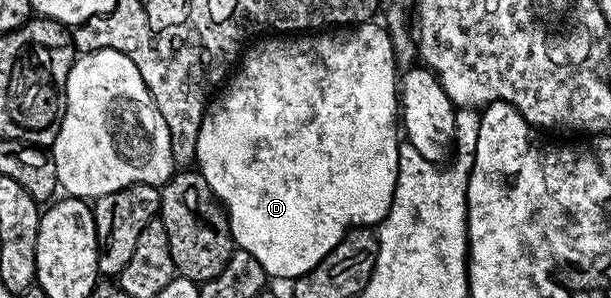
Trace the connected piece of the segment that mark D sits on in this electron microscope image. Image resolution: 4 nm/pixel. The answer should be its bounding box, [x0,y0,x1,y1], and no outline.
[196,20,400,280]

